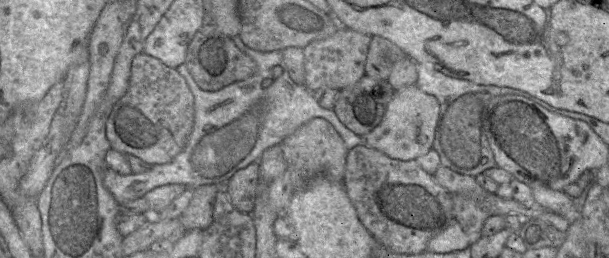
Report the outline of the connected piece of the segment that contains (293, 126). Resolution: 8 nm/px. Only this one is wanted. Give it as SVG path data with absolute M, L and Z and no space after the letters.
M239 35L233 40L242 52L256 62L256 73L218 91L205 91L197 85L186 63L179 65L175 70L184 77L194 97L193 130L183 150L166 164L151 165L146 172L126 175L107 168L104 185L120 204L142 198L152 189L167 184L183 184L187 187L227 185L235 172L259 162L265 150L279 144L314 118L328 121L340 134L348 150L363 143L363 138L348 129L333 109L321 107L313 92L291 79L281 50L260 52L249 48Z

